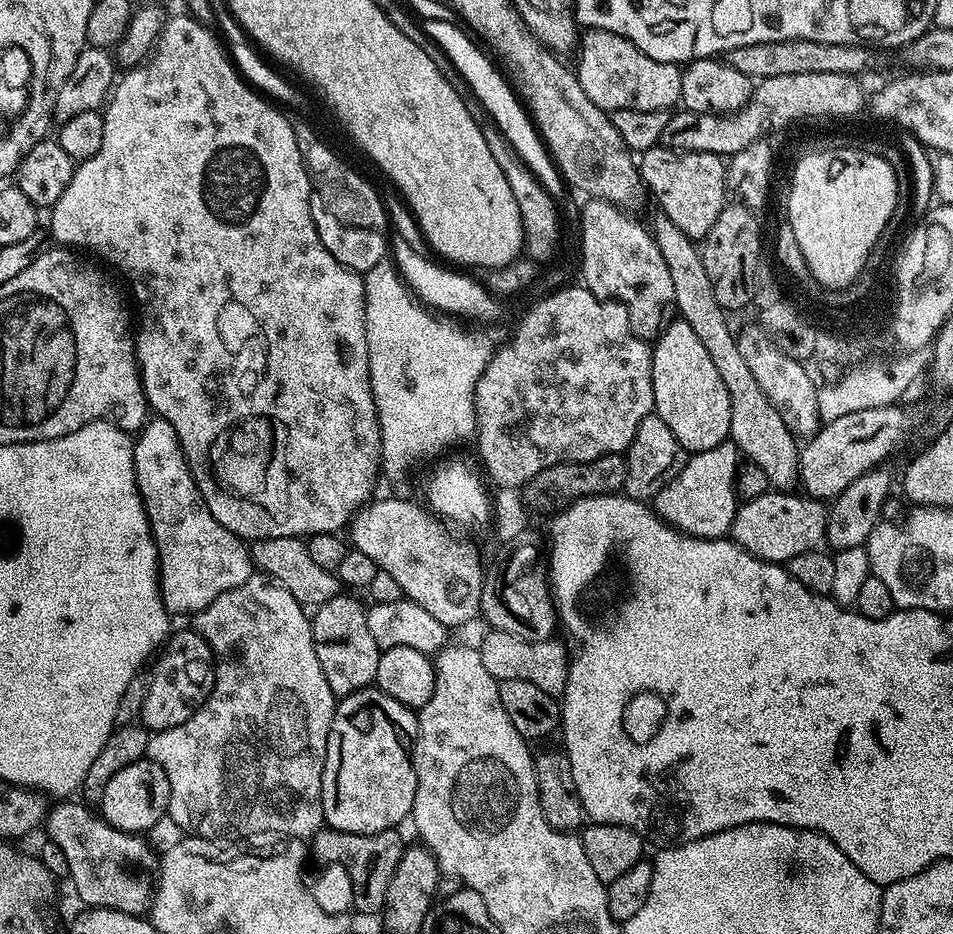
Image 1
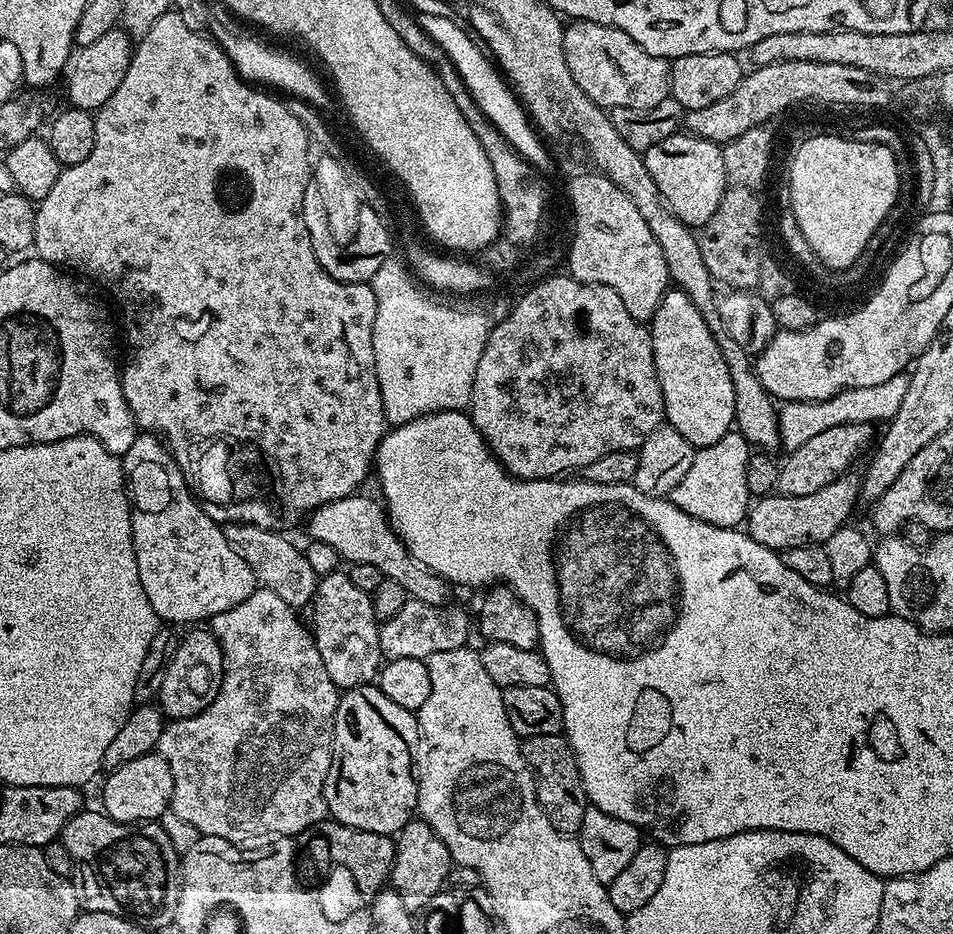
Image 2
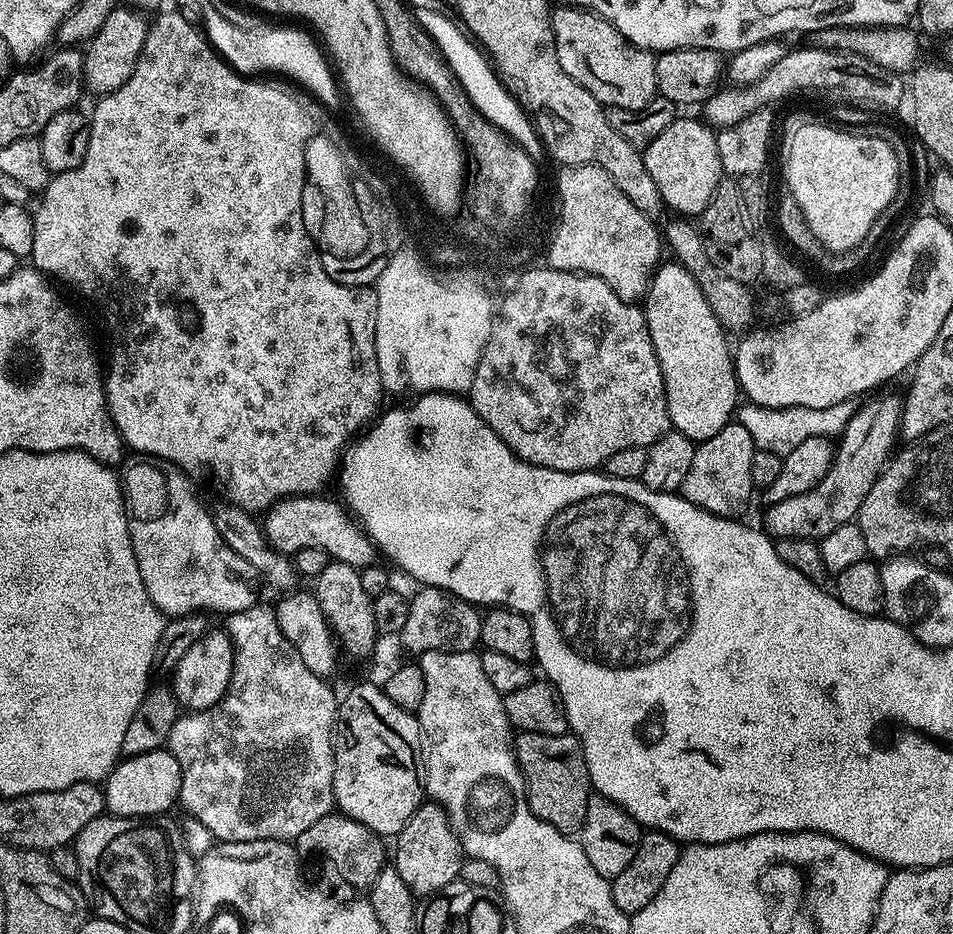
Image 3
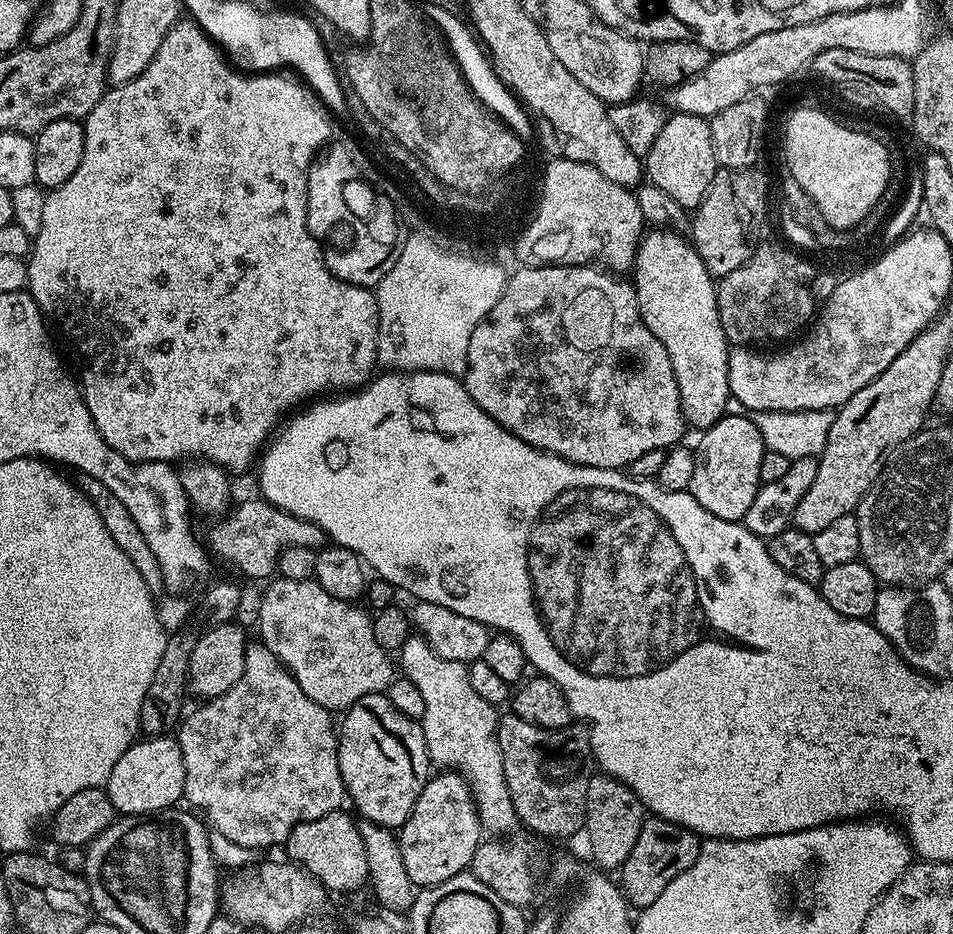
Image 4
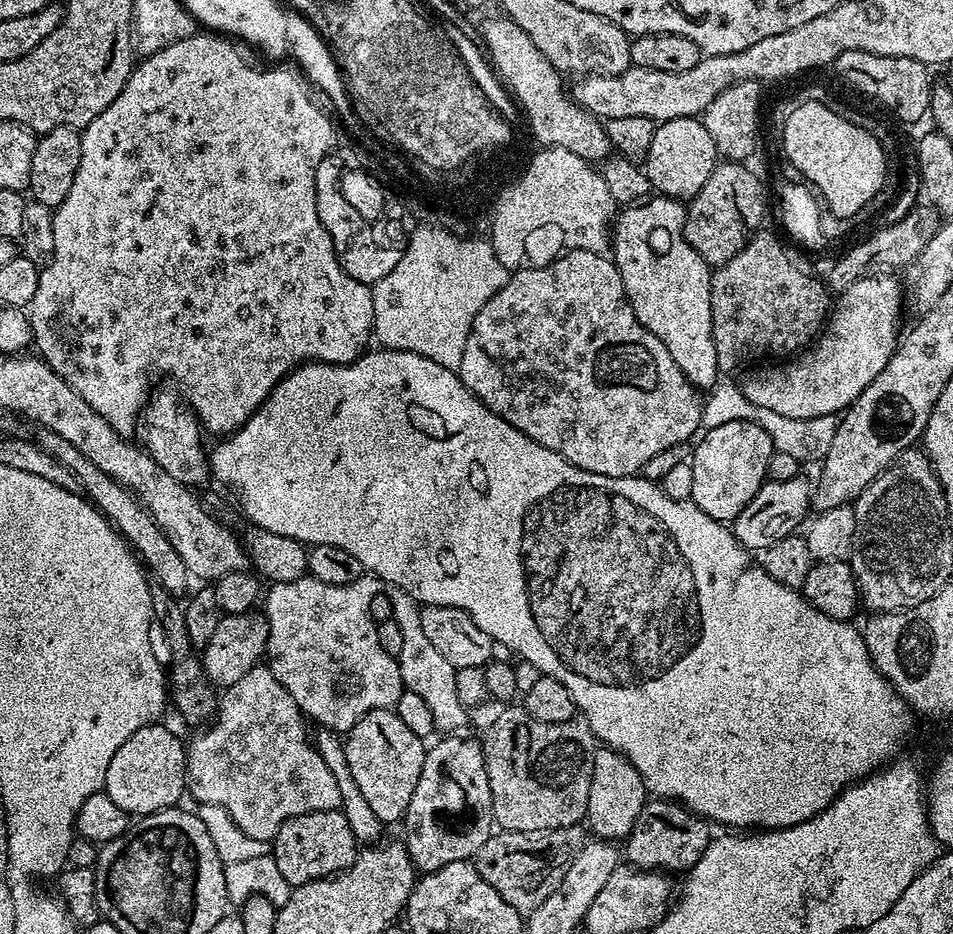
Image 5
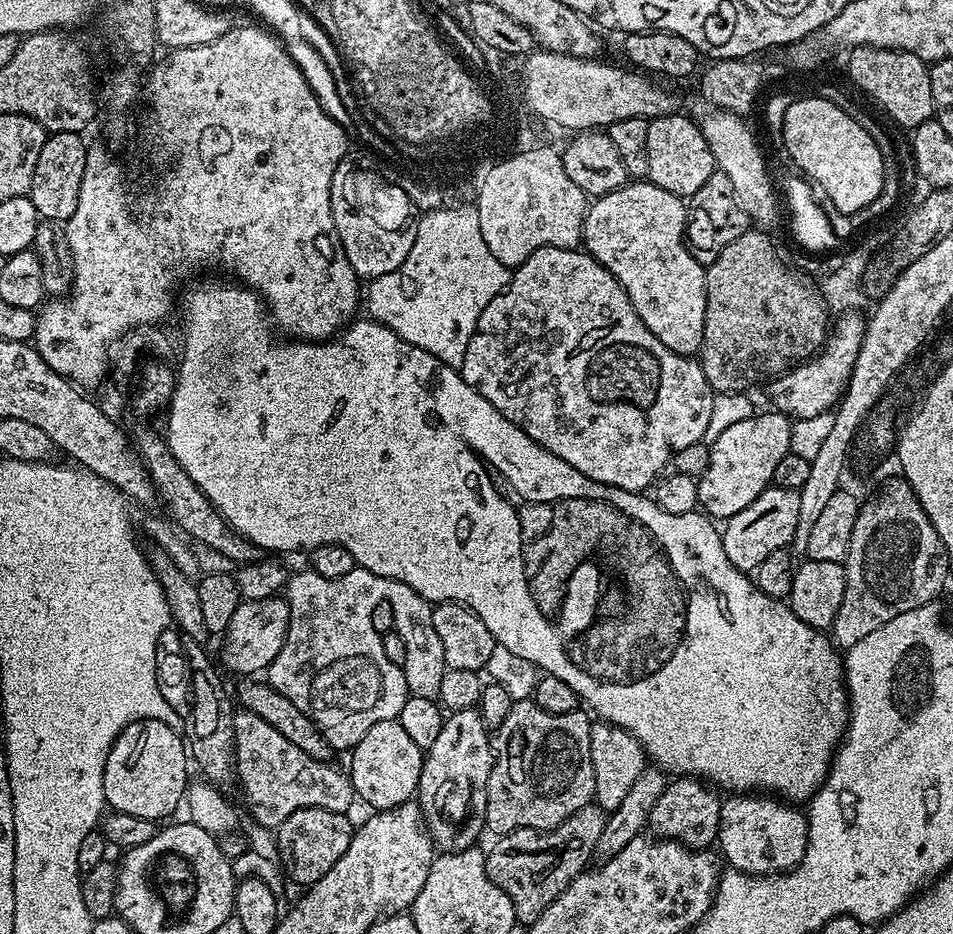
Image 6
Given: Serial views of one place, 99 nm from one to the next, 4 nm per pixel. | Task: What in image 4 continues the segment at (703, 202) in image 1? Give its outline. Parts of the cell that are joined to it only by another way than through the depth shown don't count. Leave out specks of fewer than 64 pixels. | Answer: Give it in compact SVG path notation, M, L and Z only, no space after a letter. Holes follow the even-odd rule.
M685 112L669 115L666 126L662 126L658 139L654 141L654 146L650 146L646 157L646 176L650 183L670 194L678 206L694 210L702 198L706 198L717 170L709 121L703 116Z

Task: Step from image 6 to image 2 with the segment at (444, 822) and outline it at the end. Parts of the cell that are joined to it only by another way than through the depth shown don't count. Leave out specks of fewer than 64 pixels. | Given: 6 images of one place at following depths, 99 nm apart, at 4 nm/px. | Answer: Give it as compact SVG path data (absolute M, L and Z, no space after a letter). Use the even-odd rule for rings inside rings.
M419 818L409 820L395 841L396 857L392 863L390 884L402 898L402 906L416 914L427 908L430 898L437 896L445 887L448 874L454 867L452 855L446 850L442 838L438 838L430 825Z

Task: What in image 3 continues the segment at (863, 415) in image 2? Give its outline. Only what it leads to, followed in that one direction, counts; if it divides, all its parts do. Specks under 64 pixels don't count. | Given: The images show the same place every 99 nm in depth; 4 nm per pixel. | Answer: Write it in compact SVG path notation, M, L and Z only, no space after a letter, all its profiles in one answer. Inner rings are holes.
M750 403L739 405L736 410L735 421L748 426L757 448L768 450L770 453L784 457L794 450L799 443L809 438L826 437L833 439L843 435L845 426L855 412L850 403L836 403L834 406L824 408L814 407L788 407L788 408L762 408Z

